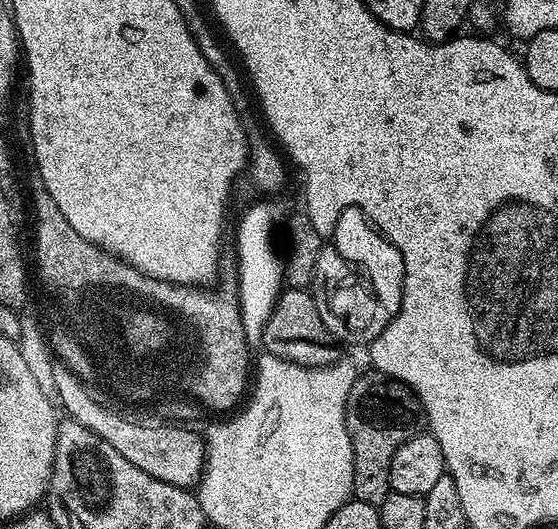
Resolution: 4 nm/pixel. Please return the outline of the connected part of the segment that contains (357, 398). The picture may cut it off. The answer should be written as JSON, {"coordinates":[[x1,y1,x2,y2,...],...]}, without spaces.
{"coordinates":[[370,372,371,374,360,373,355,379,353,388,349,388,347,397,347,431,351,437,351,447,353,448,353,484,351,493,354,501,364,502,370,506,378,508,385,500,385,496,390,494,391,489,391,465,393,456,405,440,409,440,413,435,420,433,424,429,425,422,421,417,423,406,419,402,414,390,399,381,391,378,388,374]]}

